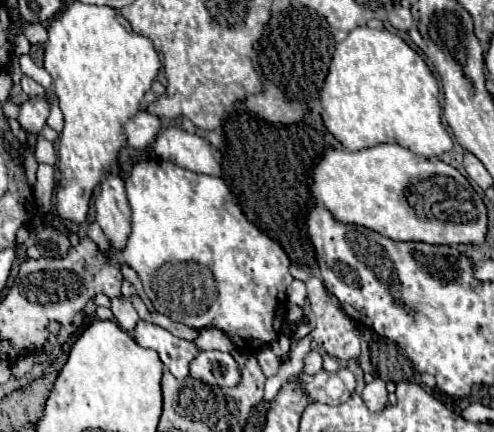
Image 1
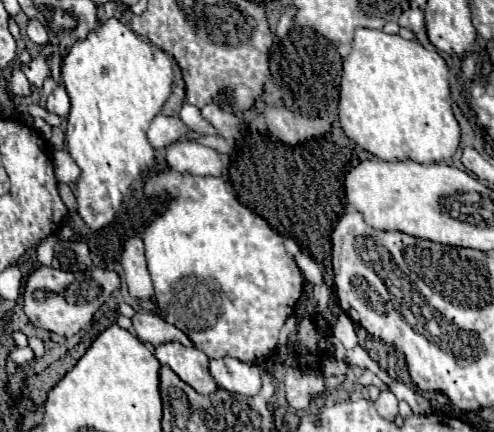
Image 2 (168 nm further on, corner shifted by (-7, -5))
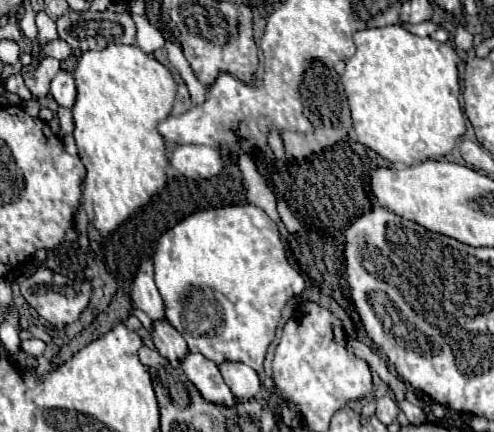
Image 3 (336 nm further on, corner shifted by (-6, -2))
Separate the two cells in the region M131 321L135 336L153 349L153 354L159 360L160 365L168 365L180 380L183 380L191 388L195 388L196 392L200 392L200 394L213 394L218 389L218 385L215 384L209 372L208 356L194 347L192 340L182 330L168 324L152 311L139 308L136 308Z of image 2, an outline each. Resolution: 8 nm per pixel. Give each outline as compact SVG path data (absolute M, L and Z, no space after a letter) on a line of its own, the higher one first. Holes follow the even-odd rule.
M136 308L131 321L135 336L152 349L155 346L164 344L164 342L171 341L180 342L180 344L187 347L192 347L193 345L192 340L188 338L187 334L168 324L163 318L152 313L152 311Z
M164 342L153 348L160 365L168 365L180 380L195 388L200 394L213 394L218 389L209 372L209 359L198 348L187 347L180 342Z

